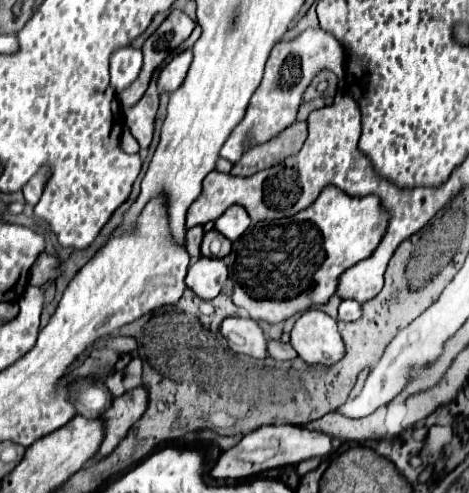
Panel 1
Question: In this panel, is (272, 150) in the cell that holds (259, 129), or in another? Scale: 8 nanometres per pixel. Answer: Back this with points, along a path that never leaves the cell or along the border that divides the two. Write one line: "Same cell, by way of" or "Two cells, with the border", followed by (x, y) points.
Two cells, with the border (243, 156), (248, 151), (248, 147), (253, 148), (267, 143), (267, 141), (272, 140), (281, 131), (289, 127), (289, 125)

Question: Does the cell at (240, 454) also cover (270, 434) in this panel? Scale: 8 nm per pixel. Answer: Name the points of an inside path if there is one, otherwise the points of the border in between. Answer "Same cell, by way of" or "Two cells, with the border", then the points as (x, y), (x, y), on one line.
Same cell, by way of (254, 441)

